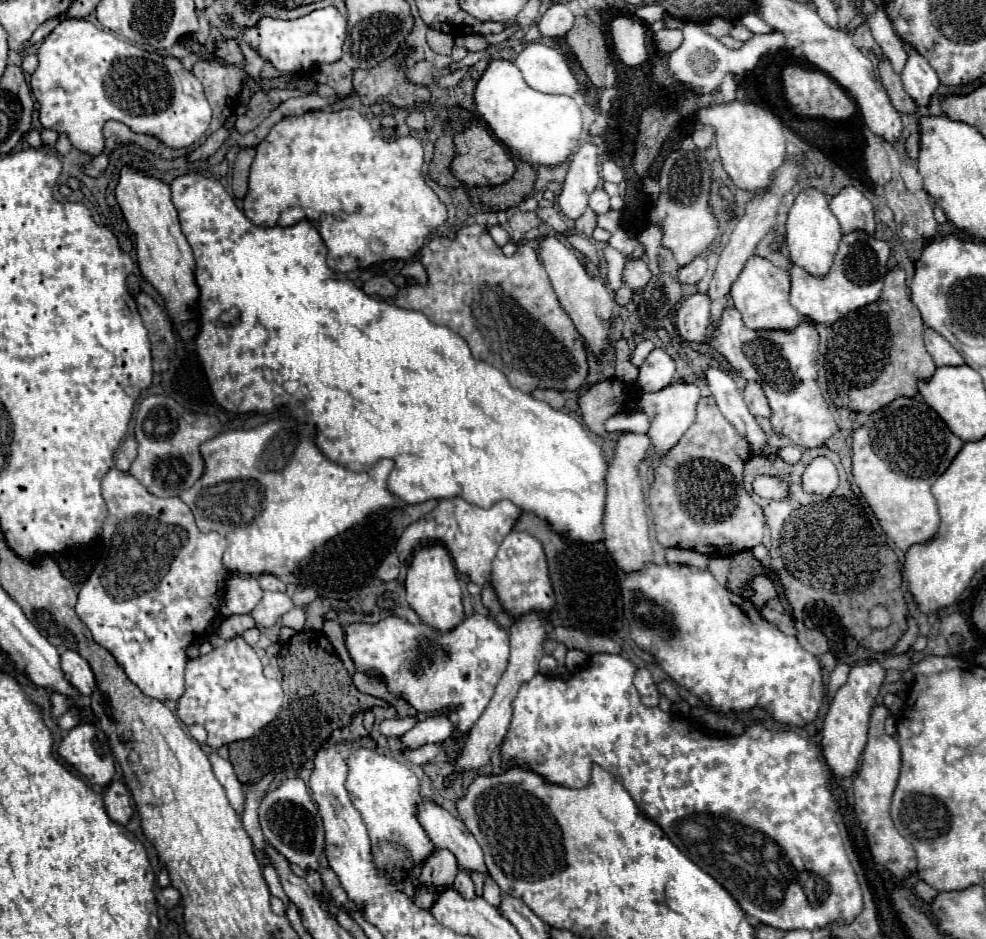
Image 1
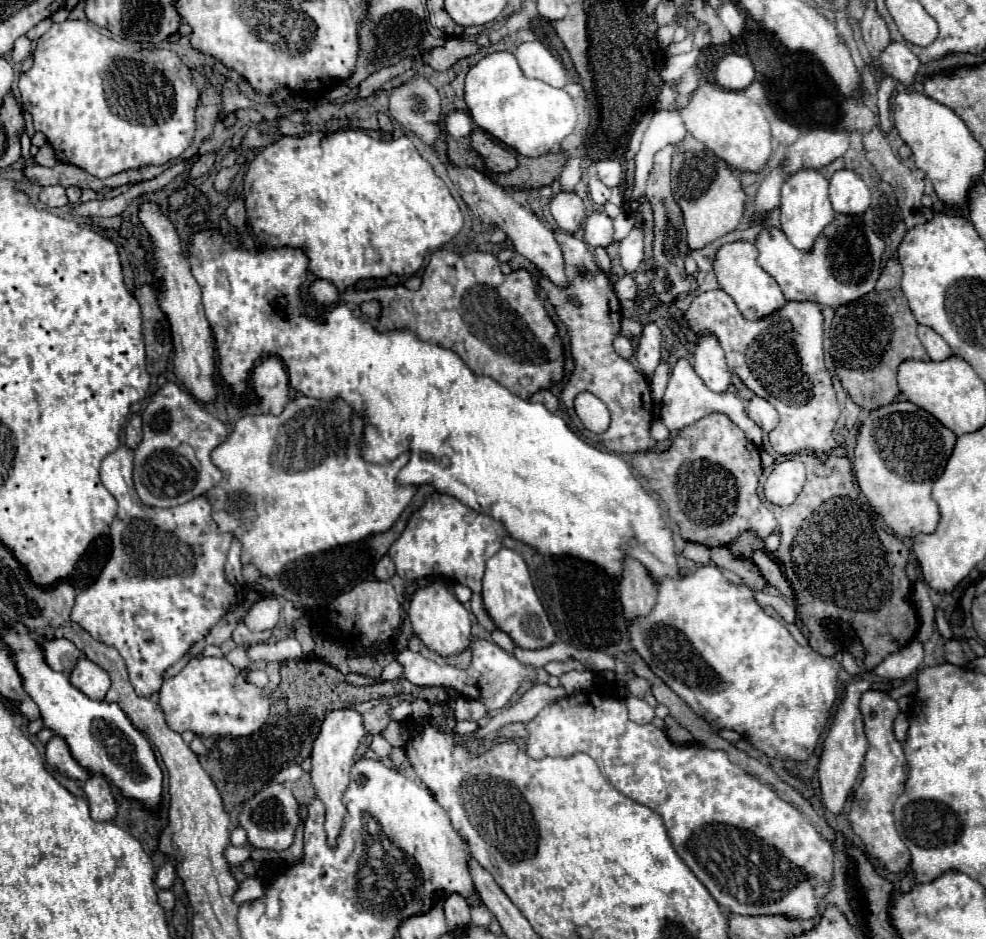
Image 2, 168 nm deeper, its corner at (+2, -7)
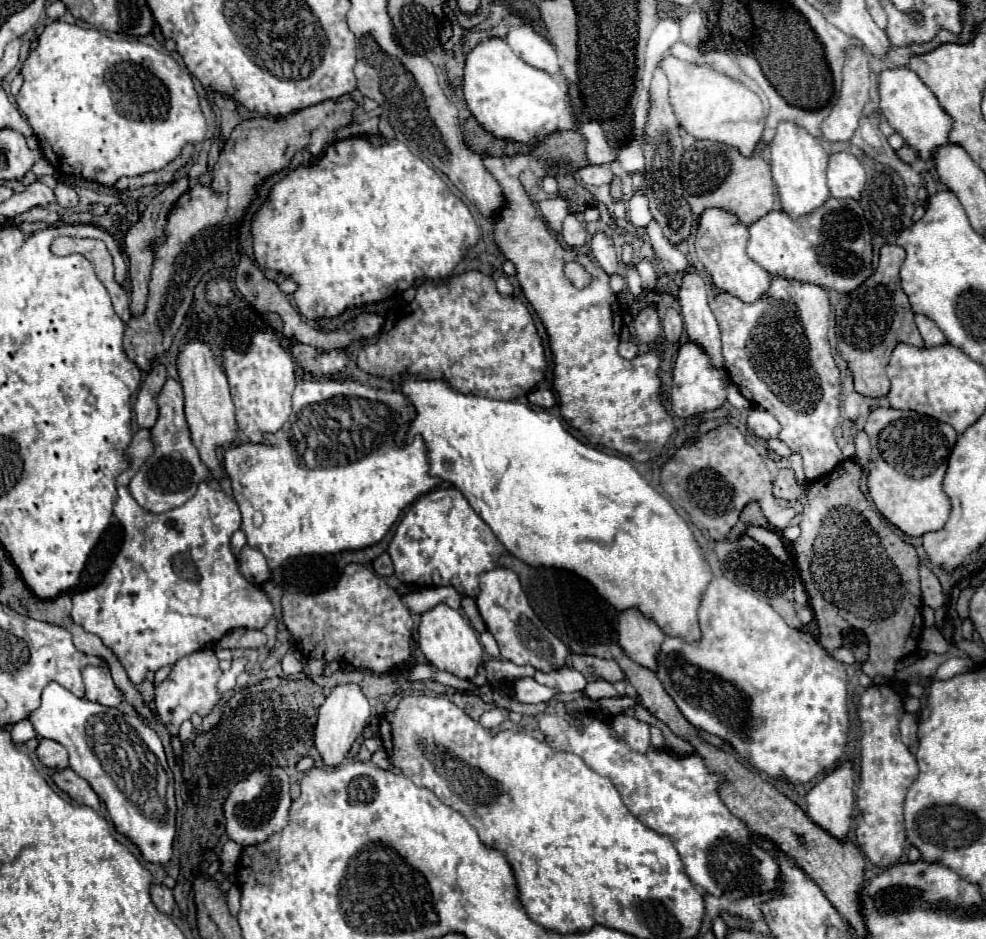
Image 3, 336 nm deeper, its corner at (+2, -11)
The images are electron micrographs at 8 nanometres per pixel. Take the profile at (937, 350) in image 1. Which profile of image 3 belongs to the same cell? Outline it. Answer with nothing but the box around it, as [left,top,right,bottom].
[915,315,945,347]

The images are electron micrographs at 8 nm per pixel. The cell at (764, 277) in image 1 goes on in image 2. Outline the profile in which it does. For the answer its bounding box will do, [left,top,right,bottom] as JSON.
[713,241,785,319]

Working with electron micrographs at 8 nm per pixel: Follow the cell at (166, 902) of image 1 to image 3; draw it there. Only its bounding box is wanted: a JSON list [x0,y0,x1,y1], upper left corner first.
[151,885,175,913]

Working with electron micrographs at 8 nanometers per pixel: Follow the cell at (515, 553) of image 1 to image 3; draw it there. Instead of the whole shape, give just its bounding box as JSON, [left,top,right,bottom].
[477,567,569,671]

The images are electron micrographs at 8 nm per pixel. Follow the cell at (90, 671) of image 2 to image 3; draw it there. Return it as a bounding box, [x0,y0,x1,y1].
[83,665,123,707]

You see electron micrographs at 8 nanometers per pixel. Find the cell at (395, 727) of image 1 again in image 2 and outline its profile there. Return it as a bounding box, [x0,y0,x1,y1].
[389,701,412,721]

